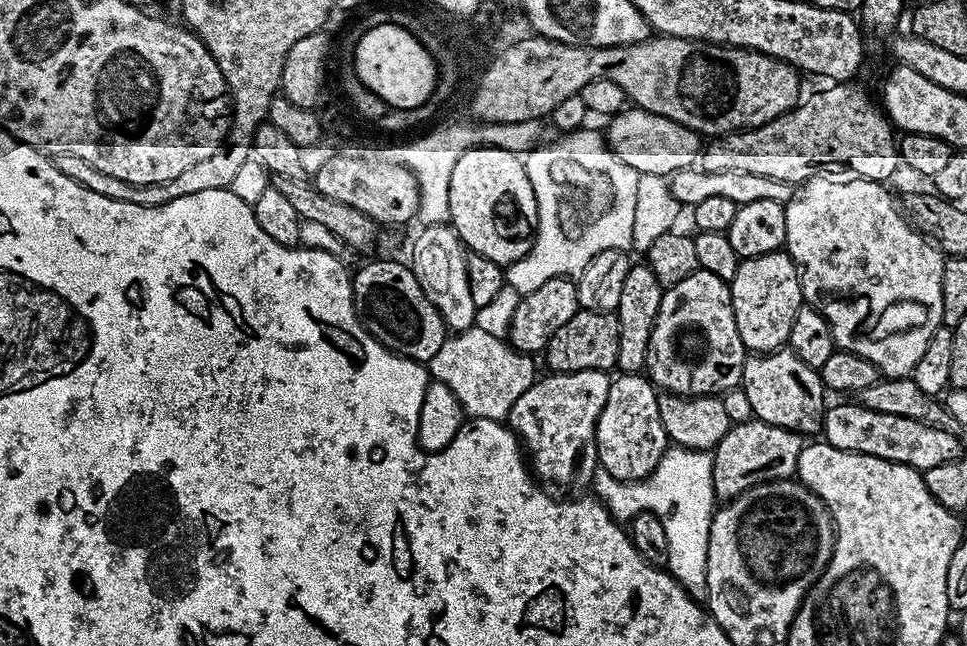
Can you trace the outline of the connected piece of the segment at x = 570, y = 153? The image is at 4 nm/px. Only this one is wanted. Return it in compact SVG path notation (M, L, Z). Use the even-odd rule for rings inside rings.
M591 126L556 139L560 140L545 148L536 146L523 157L524 169L530 178L530 186L534 186L534 198L538 202L538 226L532 249L506 268L507 287L521 294L538 290L538 286L542 286L542 282L550 282L550 278L575 277L590 262L590 258L594 258L594 254L602 254L602 250L628 250L633 247L631 235L640 173L619 160L608 147L605 137L601 133L599 136Z

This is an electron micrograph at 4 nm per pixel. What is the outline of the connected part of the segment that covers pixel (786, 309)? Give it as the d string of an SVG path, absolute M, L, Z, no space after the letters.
M787 251L741 259L738 274L734 274L730 287L734 322L738 326L738 334L745 349L752 354L783 349L788 343L794 314L798 314L802 303L800 271Z

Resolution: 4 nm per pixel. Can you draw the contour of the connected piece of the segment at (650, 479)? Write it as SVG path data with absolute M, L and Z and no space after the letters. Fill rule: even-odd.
M669 447L658 466L644 480L619 480L606 469L597 467L590 488L595 499L608 507L612 519L617 522L630 522L638 514L653 512L662 526L666 526L666 542L670 542L667 571L675 576L693 600L700 602L707 597L706 554L710 522L718 500L712 485L711 451Z

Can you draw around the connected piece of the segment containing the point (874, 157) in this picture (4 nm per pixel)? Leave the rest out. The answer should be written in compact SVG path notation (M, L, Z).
M836 82L831 86L832 88L824 88L821 92L816 92L808 101L805 99L803 102L797 103L796 107L791 112L783 112L778 118L774 118L770 122L766 122L757 128L745 128L739 132L729 132L727 136L721 136L713 139L712 144L703 149L702 152L702 168L706 172L745 172L746 174L758 174L762 178L778 178L782 182L799 186L806 180L813 180L815 176L830 176L833 178L840 178L847 174L849 177L858 180L879 180L881 182L888 182L888 179L896 172L896 167L901 167L902 161L900 159L900 150L898 147L897 137L892 137L894 128L891 123L886 119L885 113L879 107L876 108L872 105L872 100L863 92L862 89L856 85L856 82Z

